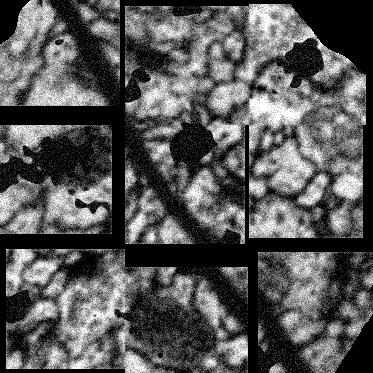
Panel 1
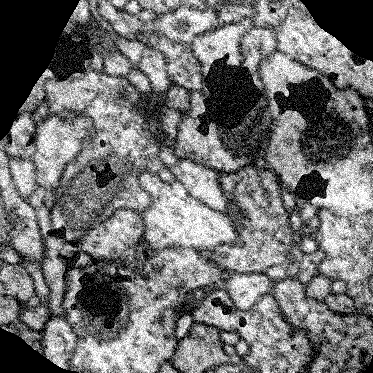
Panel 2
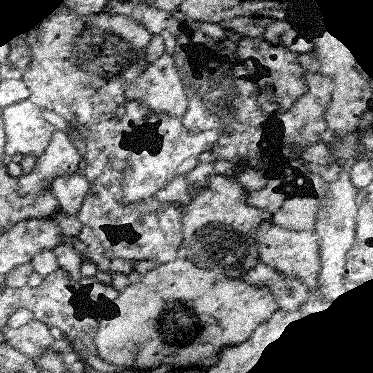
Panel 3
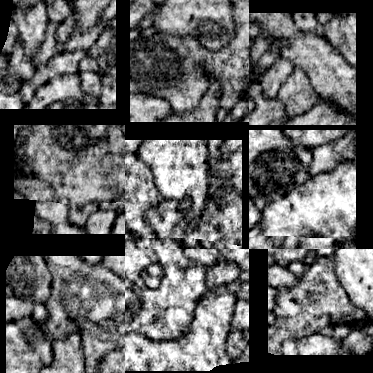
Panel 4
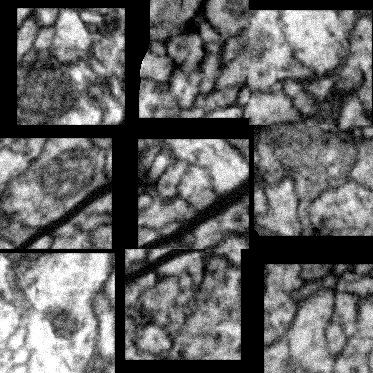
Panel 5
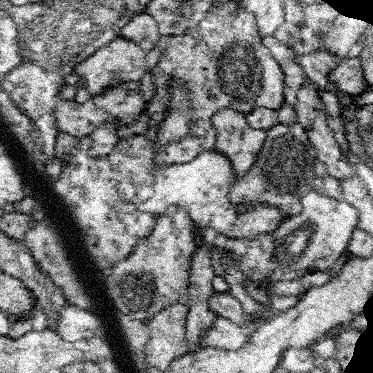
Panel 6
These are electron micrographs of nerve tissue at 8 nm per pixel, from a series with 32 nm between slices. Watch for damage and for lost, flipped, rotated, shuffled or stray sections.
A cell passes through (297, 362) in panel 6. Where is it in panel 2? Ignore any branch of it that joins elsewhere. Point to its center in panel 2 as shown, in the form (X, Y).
(129, 25)

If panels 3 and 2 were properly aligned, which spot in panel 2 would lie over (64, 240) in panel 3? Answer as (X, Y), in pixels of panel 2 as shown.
(291, 276)

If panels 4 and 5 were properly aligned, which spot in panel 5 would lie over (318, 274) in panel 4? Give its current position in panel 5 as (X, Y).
(259, 27)

